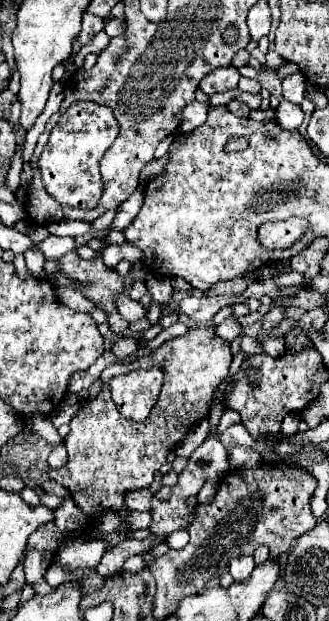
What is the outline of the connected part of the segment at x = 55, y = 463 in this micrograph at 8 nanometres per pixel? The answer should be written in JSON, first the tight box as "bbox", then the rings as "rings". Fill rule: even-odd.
{"bbox":[49,445,67,467],"rings":[[[53,445],[49,453],[49,467],[63,467],[67,463],[67,449],[65,445]]]}

